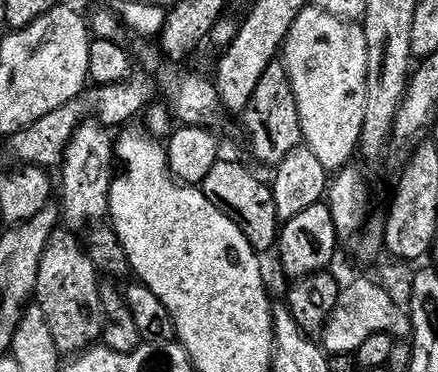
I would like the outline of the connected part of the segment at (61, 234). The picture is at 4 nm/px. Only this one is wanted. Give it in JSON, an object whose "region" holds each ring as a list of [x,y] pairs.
{"region":[[[69,229],[54,232],[42,256],[35,292],[36,298],[42,301],[45,313],[49,315],[57,348],[65,353],[82,352],[96,344],[104,336],[107,324],[100,270],[92,262],[84,242],[82,245],[77,236]]]}

